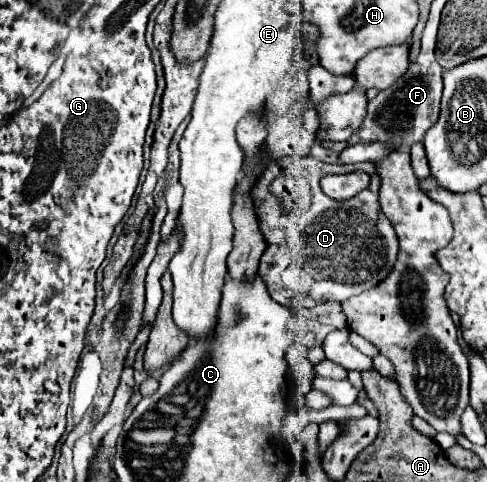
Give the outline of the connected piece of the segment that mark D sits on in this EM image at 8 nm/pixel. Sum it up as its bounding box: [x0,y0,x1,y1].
[251,156,399,306]

